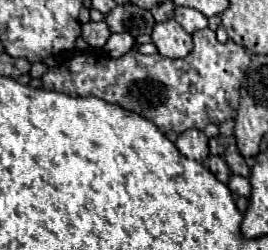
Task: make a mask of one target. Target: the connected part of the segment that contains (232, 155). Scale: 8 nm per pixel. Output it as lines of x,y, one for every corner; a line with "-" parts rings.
230,139
230,145
228,145
226,153
224,153
224,159
226,159
226,163
228,163
232,175
240,175
240,177
248,177
248,175
250,175
250,169
248,169
248,165
246,165
244,157
238,153
236,143
234,143
232,139

